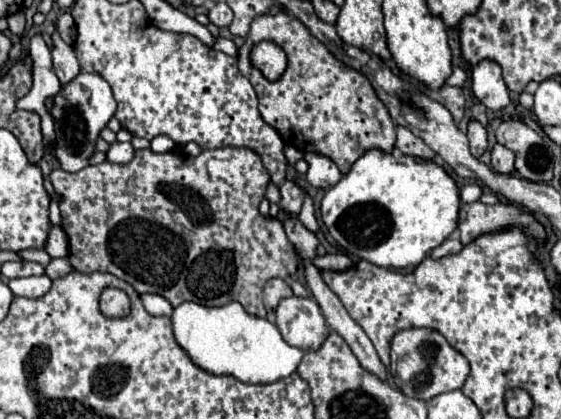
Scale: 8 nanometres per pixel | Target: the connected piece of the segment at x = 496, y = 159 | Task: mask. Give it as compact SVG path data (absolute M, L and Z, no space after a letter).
M499 143L493 145L493 149L491 149L491 167L493 167L493 171L513 173L515 171L513 161L515 161L513 151L509 151L505 145L499 145Z

